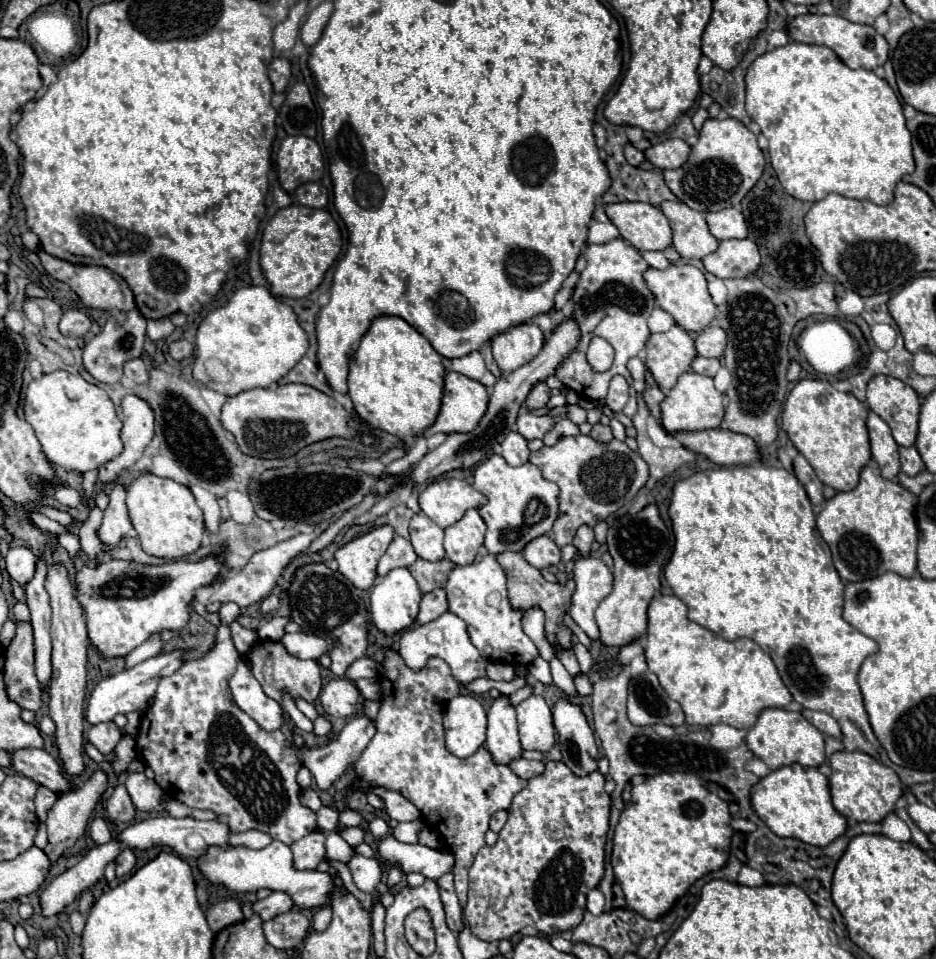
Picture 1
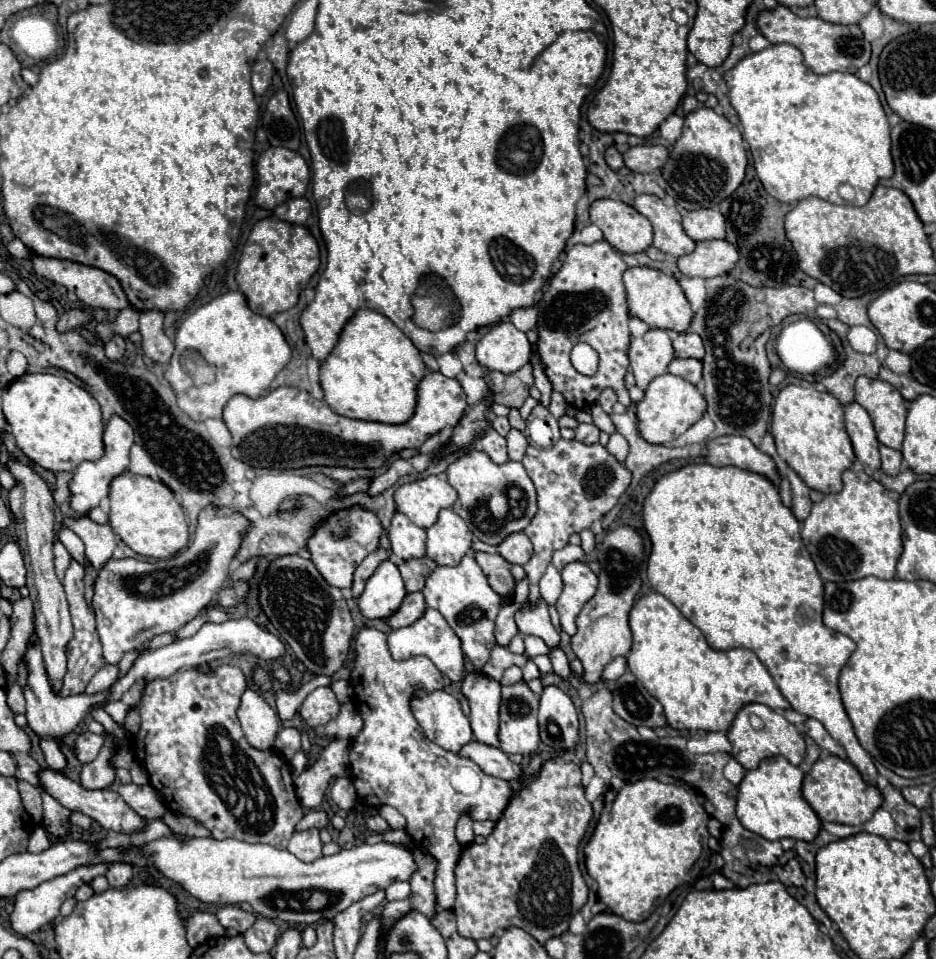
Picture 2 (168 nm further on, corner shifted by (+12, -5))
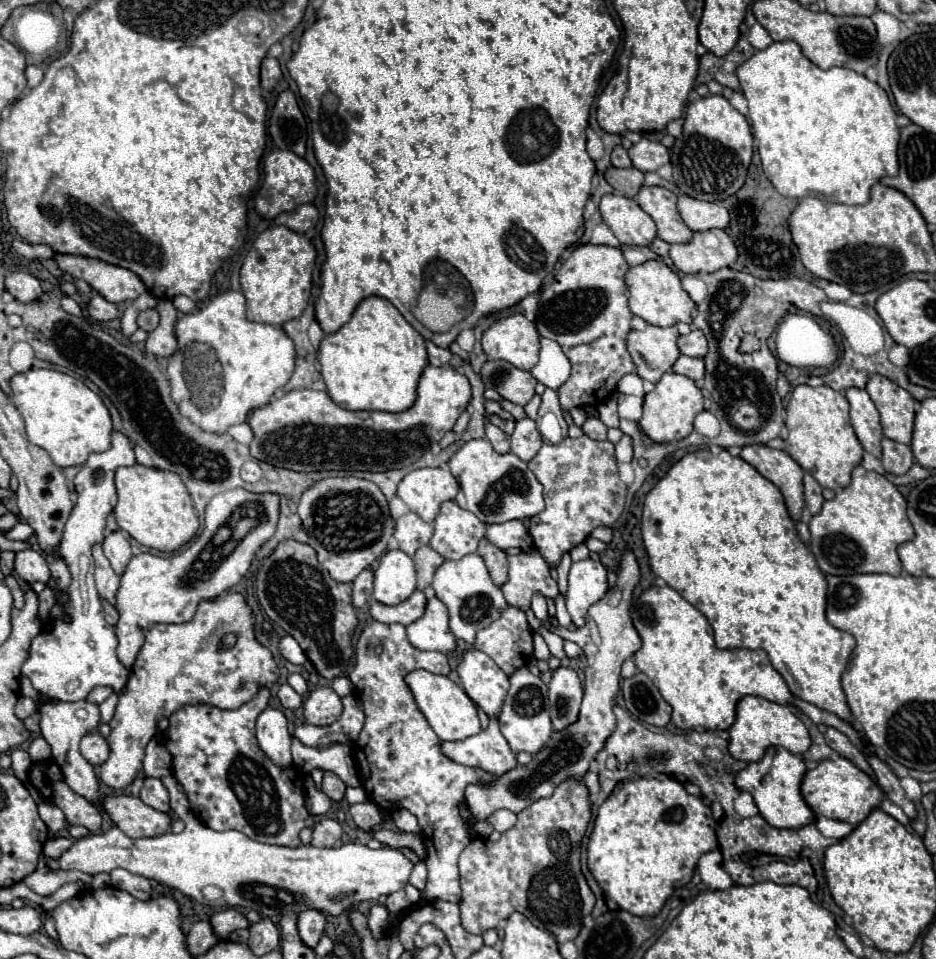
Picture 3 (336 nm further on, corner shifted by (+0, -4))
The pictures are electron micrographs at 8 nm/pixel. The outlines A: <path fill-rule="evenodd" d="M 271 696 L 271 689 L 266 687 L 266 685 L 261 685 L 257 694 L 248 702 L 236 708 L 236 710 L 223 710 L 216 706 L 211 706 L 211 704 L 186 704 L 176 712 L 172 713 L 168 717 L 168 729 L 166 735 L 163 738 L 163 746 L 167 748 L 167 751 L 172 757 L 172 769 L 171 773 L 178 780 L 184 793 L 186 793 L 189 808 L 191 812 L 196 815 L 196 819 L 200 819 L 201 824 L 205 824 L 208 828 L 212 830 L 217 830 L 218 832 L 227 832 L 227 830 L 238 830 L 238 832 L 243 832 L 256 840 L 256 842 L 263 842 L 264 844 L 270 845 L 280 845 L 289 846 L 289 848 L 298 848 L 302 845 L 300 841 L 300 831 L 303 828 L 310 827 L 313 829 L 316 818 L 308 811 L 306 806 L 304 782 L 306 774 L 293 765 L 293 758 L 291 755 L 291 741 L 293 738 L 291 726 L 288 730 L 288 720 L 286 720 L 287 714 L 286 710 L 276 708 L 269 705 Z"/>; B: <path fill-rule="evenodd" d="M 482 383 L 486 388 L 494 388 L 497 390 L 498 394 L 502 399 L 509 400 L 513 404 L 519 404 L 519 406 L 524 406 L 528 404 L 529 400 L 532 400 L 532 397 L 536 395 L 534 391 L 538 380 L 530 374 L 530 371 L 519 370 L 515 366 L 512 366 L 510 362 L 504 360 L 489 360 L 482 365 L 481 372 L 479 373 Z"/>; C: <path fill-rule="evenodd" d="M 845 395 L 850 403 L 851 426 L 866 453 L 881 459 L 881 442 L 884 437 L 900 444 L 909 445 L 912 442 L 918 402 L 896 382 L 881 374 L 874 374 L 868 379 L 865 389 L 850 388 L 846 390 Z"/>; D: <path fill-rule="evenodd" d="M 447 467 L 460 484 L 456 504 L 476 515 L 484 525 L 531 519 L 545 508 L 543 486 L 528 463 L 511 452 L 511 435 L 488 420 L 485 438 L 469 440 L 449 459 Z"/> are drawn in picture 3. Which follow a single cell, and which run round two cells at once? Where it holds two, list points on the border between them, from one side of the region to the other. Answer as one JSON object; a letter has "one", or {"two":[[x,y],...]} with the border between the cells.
{"A":{"two":[[269,705],[255,720],[254,729],[257,744],[277,765],[284,767],[292,765]]},"B":"one","C":{"two":[[865,389],[879,413],[879,422],[882,433],[885,436]]},"D":{"two":[[485,438],[498,452],[510,452]]}}

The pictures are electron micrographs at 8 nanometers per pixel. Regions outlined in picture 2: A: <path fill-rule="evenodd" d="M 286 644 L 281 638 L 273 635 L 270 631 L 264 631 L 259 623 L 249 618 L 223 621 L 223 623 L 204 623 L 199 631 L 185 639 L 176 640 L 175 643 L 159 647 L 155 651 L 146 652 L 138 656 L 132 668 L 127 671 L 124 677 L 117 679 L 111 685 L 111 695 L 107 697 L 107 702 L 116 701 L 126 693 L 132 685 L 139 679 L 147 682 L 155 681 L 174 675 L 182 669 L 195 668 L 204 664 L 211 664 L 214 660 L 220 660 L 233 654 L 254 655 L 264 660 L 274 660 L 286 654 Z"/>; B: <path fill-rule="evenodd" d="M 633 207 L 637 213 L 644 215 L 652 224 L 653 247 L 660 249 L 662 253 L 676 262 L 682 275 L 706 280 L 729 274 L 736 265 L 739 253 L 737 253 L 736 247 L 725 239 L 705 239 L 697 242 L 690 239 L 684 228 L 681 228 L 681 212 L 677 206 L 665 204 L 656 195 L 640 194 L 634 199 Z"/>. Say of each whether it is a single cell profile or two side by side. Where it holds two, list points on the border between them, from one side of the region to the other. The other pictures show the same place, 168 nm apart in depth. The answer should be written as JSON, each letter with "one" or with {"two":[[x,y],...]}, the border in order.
{"A":"one","B":{"two":[[695,242],[692,250],[672,259]]}}

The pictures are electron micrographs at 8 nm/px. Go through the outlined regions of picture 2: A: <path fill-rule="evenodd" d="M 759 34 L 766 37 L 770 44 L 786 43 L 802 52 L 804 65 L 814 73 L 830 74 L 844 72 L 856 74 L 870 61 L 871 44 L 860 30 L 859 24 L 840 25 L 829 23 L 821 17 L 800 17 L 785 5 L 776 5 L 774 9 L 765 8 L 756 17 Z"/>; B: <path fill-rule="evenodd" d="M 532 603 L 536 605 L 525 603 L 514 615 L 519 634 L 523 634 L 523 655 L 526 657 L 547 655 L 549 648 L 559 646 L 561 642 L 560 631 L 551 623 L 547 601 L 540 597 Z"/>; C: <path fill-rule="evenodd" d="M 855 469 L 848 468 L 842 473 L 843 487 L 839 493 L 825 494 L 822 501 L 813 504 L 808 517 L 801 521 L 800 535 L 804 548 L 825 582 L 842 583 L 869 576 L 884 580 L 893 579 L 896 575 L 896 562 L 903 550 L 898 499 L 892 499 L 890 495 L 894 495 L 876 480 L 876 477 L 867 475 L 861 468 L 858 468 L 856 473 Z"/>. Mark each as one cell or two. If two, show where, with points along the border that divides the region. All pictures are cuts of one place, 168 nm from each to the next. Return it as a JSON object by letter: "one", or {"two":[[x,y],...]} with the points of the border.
{"A":"one","B":{"two":[[523,636],[526,634],[536,634],[548,648]]},"C":"one"}

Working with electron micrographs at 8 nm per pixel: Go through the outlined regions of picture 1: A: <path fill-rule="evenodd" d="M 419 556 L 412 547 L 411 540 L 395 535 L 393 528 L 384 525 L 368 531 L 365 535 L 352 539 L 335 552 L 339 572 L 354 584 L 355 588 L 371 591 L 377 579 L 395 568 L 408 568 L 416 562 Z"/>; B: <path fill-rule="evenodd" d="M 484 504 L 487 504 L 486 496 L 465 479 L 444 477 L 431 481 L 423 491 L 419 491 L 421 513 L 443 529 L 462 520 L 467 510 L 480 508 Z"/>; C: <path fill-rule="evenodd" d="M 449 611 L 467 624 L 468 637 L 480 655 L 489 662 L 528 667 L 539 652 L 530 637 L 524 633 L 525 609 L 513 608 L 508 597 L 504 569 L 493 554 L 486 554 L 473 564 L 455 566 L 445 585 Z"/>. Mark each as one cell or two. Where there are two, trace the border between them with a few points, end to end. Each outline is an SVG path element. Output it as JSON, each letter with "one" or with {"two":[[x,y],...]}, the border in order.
{"A":{"two":[[394,534],[377,562],[376,572],[380,577]]},"B":"one","C":"one"}

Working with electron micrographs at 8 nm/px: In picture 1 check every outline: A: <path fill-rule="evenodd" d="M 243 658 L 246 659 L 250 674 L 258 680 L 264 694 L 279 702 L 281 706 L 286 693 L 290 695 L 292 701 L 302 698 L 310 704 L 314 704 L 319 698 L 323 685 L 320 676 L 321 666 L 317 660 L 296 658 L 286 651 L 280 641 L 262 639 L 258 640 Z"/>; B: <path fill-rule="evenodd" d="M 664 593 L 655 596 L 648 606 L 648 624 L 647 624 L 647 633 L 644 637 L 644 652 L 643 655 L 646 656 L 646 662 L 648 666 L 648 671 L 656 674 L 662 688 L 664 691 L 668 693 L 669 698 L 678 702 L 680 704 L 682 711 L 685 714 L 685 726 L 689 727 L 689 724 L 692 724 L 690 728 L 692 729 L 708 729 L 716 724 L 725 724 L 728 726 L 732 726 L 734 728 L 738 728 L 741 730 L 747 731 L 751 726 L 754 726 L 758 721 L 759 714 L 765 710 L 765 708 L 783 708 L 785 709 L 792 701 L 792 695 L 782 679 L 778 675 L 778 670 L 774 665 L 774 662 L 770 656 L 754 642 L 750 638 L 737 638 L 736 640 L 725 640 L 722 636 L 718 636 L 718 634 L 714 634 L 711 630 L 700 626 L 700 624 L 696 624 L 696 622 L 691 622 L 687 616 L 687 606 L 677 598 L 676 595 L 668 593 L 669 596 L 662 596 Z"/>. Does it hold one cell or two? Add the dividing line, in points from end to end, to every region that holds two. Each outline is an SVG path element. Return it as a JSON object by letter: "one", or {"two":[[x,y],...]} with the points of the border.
{"A":"one","B":"one"}

